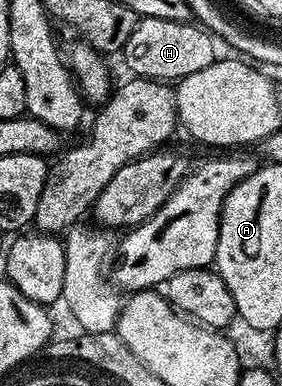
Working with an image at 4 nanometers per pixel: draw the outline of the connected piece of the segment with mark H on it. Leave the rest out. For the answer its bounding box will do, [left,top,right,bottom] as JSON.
[122,17,218,82]

